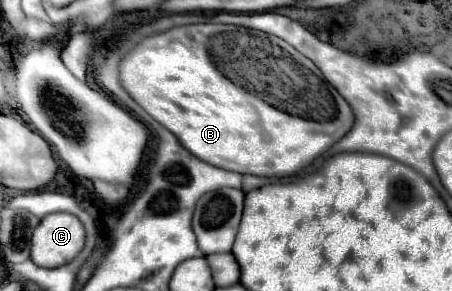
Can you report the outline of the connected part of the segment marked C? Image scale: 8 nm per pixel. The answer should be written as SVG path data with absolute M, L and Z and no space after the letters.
M66 212L48 214L34 230L30 258L40 268L60 268L82 252L84 242L86 232L76 216Z

